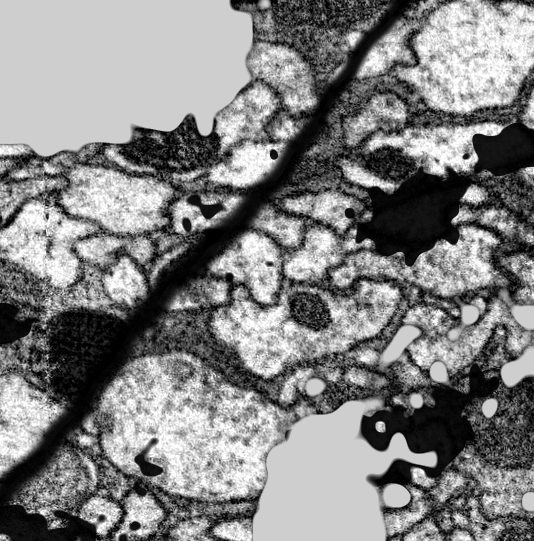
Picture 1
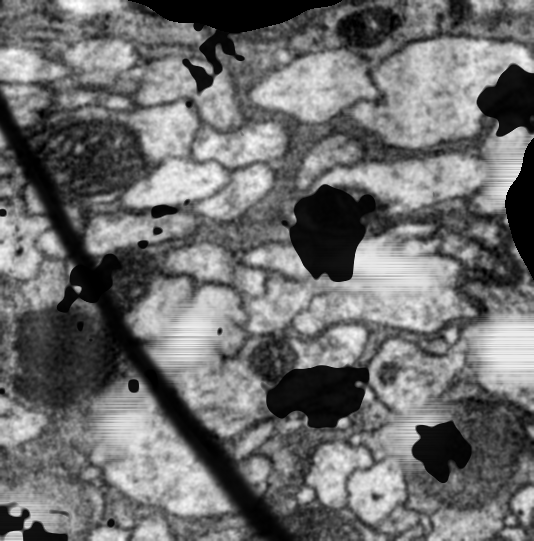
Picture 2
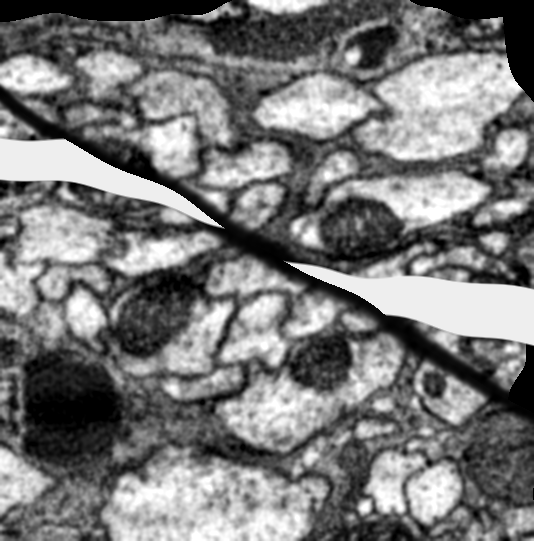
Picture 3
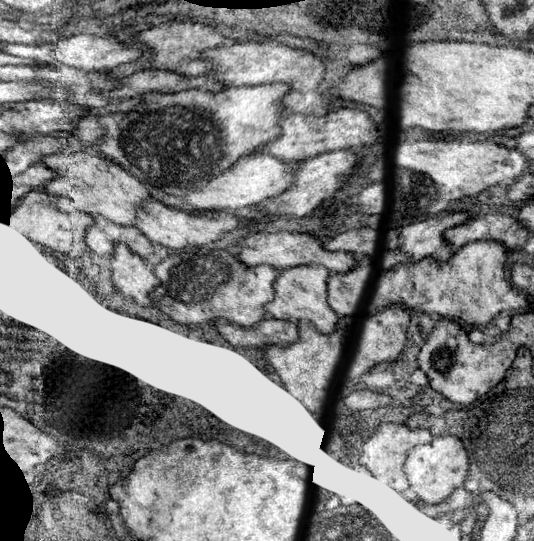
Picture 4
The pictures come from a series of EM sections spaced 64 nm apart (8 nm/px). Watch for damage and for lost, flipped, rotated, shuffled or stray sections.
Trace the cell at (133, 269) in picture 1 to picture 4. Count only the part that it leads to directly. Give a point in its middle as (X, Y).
(131, 275)

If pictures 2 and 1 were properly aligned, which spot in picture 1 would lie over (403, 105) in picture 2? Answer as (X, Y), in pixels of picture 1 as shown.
(433, 68)

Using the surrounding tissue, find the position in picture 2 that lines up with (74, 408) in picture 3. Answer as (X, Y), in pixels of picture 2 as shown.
(68, 357)

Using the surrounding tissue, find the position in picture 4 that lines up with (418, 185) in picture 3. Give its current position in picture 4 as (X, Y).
(460, 154)

